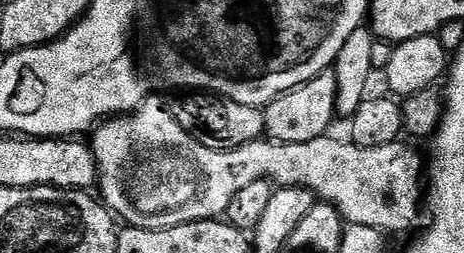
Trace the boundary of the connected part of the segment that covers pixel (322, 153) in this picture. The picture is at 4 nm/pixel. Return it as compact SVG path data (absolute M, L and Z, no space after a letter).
M155 95L148 96L132 112L104 120L89 137L91 151L99 168L98 196L120 222L130 227L164 229L222 218L229 203L233 203L233 195L249 187L249 183L258 181L269 181L272 186L285 189L309 189L320 202L332 205L347 225L373 227L384 235L405 233L415 228L418 230L424 224L425 157L413 146L406 145L411 144L406 140L385 143L385 147L361 147L346 140L338 141L332 135L324 135L309 139L309 143L260 139L245 143L245 147L216 151L213 147L197 143L195 136L186 133L170 108L162 105L157 98Z

